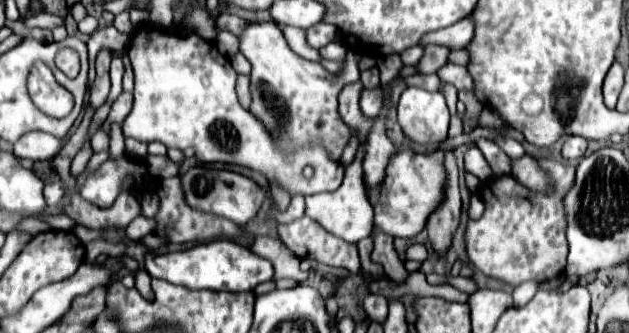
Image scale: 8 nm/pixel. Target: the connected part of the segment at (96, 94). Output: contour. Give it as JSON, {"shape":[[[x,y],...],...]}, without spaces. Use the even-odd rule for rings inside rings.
{"shape":[[[108,49],[100,51],[98,57],[96,57],[96,81],[90,89],[89,104],[98,109],[100,105],[104,105],[108,93],[110,93],[110,59],[112,59],[112,53]]]}

